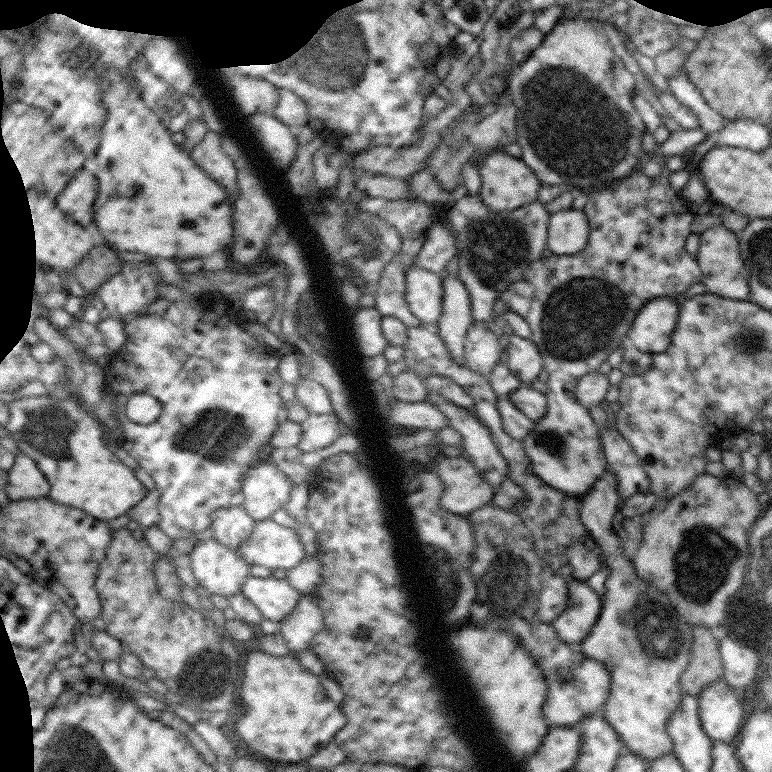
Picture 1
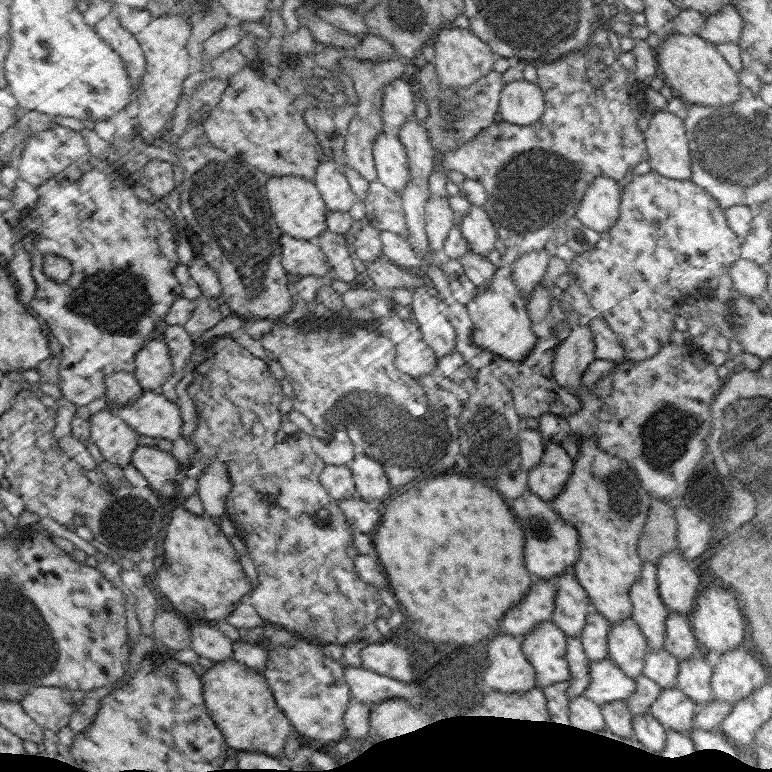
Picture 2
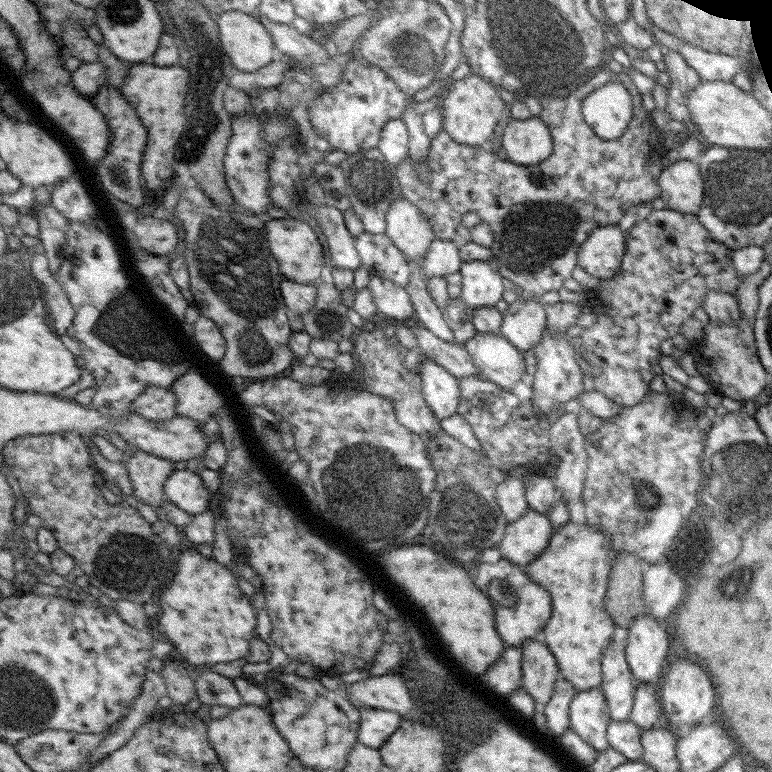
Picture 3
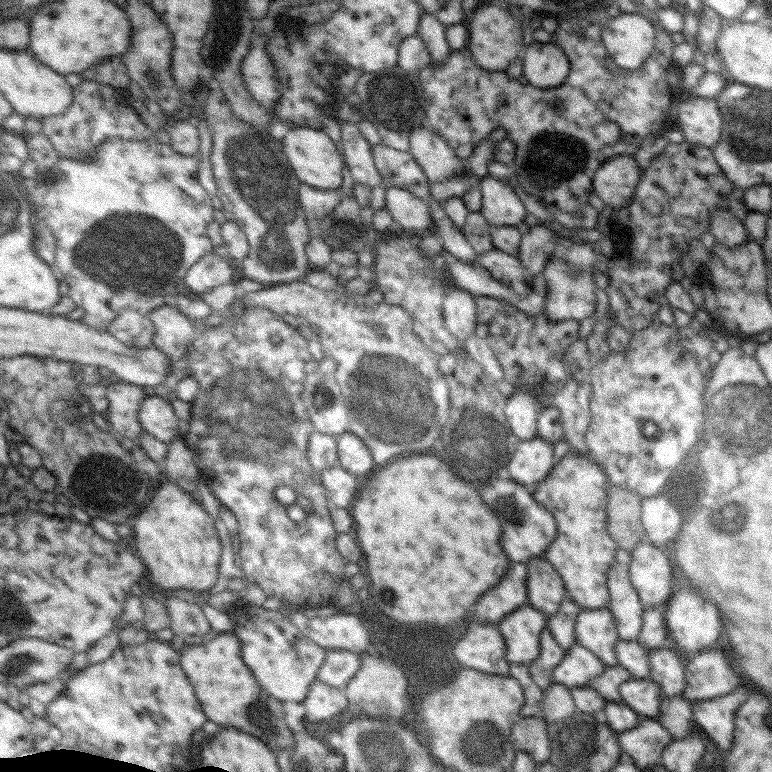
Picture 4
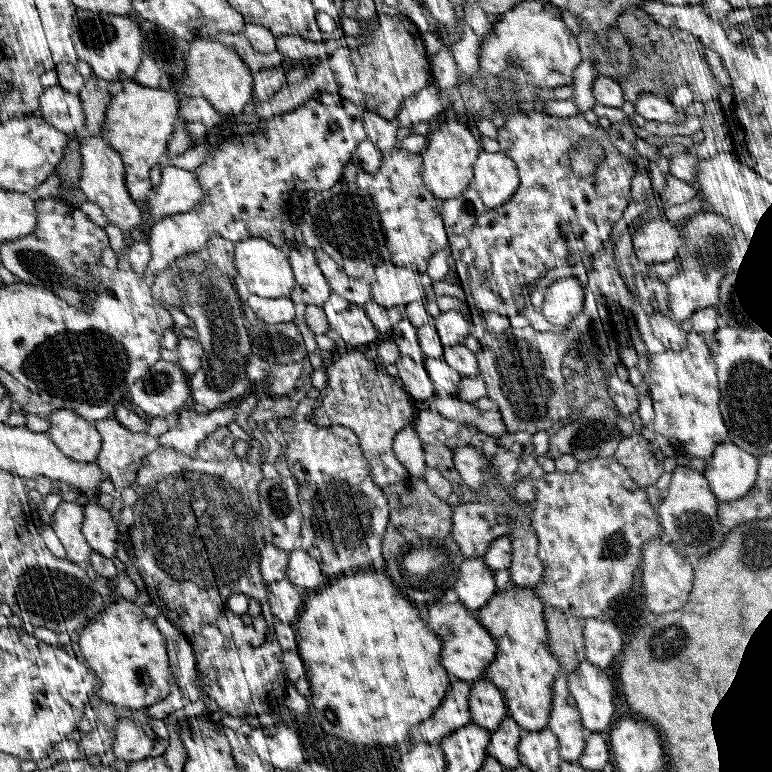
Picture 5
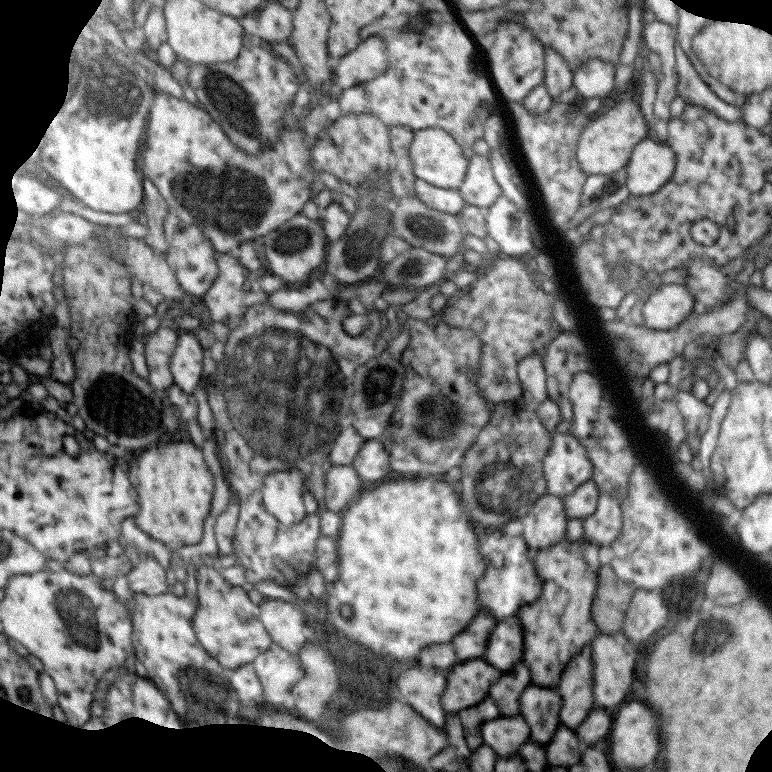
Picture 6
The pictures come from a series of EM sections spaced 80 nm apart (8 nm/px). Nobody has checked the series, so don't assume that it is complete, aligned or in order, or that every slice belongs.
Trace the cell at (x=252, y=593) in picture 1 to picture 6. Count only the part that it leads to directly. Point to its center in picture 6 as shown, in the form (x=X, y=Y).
(x=187, y=364)

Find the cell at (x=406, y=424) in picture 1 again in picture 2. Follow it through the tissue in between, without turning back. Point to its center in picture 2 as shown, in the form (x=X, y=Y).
(x=388, y=277)

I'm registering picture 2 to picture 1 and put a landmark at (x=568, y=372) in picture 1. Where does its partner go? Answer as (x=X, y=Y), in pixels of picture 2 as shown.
(x=518, y=242)

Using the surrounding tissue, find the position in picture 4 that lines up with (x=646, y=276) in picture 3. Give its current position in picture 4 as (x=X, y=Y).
(x=661, y=206)

